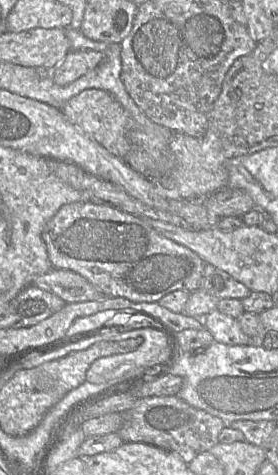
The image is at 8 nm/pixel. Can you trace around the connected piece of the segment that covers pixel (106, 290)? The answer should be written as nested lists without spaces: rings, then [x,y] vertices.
[[[88,201],[65,204],[45,225],[42,239],[54,269],[67,269],[83,276],[105,297],[124,297],[136,303],[158,302],[175,290],[190,294],[200,289],[203,283],[206,263],[198,254],[164,237],[144,218],[111,206]]]

